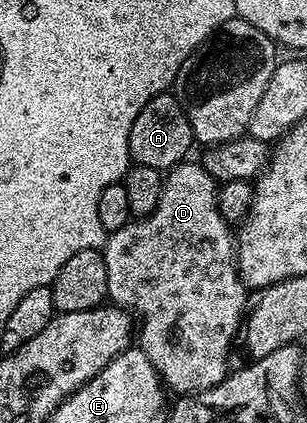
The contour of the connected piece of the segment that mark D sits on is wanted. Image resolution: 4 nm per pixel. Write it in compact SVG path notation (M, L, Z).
M192 162L177 163L171 168L164 175L164 188L154 210L111 232L102 248L108 299L129 313L144 315L138 346L150 357L163 386L180 395L195 395L197 391L210 389L230 374L228 350L232 338L235 335L237 338L241 330L246 310L246 288L236 269L234 231L218 210L218 184L204 166Z

